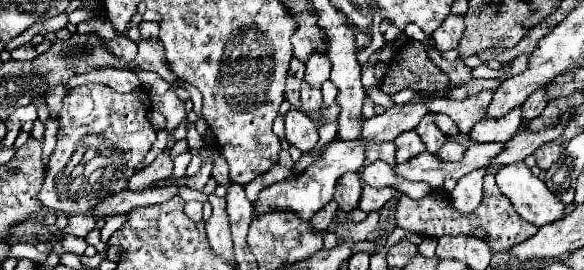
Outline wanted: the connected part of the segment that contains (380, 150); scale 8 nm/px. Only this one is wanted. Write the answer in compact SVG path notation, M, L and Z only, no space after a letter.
M368 142L366 144L366 164L372 164L374 160L384 160L394 166L394 142Z

